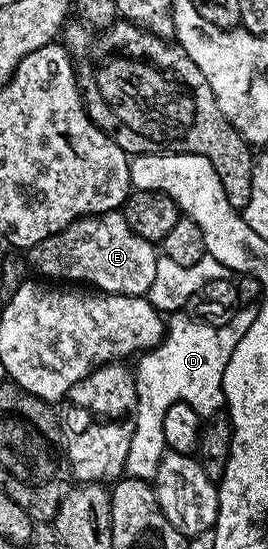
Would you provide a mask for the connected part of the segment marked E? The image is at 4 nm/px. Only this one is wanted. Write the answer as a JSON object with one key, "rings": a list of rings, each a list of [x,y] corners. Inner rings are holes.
{"rings":[[[119,211],[82,217],[26,250],[25,256],[28,266],[34,272],[36,269],[40,278],[52,277],[55,283],[84,281],[84,286],[92,290],[126,297],[142,297],[153,287],[160,259],[156,246],[141,239]]]}

